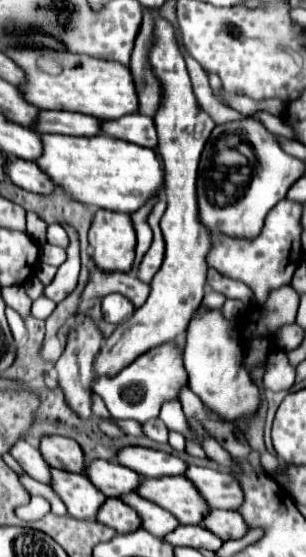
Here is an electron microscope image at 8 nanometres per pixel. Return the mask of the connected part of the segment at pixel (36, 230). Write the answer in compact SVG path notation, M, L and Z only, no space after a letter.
M27 212L27 234L29 234L39 246L45 244L45 230L47 230L47 224L45 224L35 212Z

